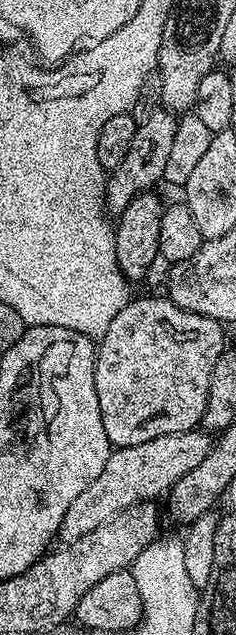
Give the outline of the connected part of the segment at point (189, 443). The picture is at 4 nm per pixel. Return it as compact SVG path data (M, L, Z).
M197 428L160 435L160 439L148 439L148 443L136 443L136 447L115 448L108 463L104 463L104 471L100 471L100 476L81 495L76 495L72 507L68 507L68 515L62 520L61 540L69 543L80 539L108 523L108 519L120 511L141 501L154 501L161 493L163 496L176 482L184 479L192 467L198 466L211 448L211 434Z

